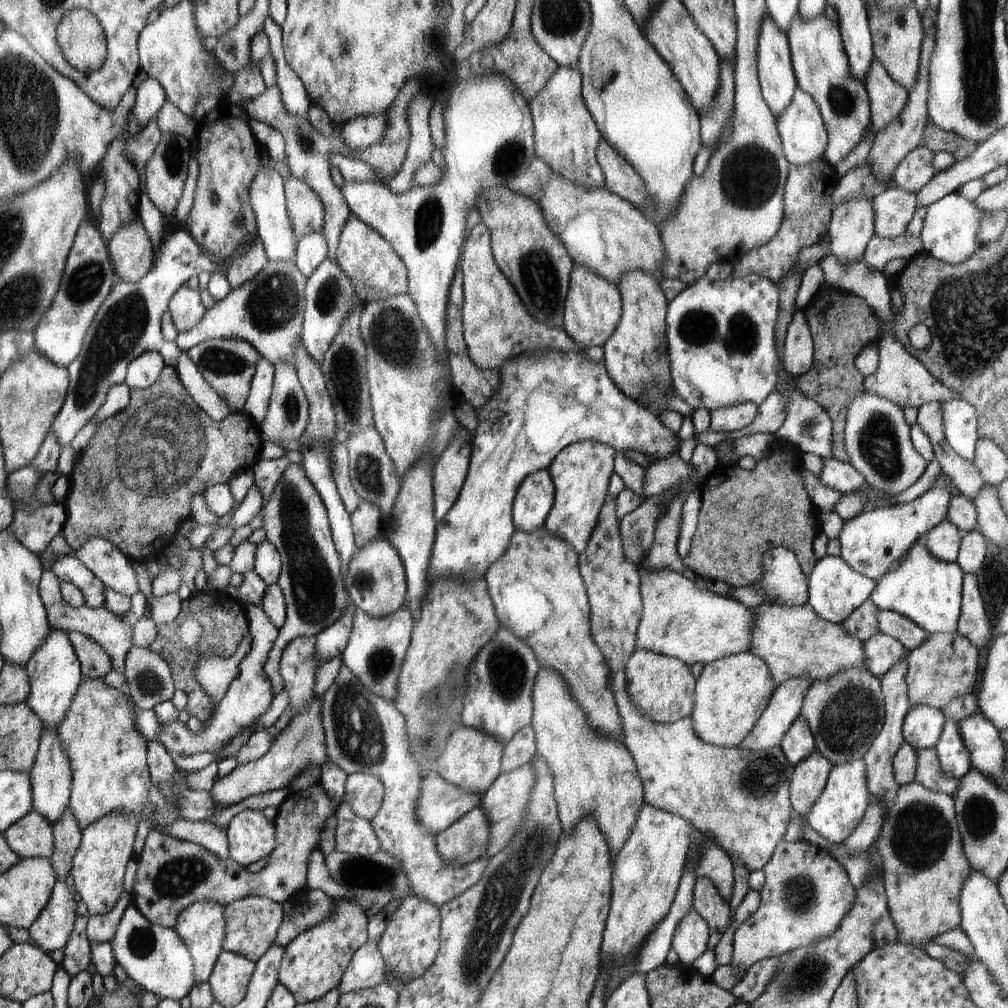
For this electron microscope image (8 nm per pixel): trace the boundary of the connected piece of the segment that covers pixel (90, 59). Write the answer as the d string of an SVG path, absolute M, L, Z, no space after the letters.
M84 8L66 12L56 28L56 42L68 64L87 74L98 70L107 55L100 22Z

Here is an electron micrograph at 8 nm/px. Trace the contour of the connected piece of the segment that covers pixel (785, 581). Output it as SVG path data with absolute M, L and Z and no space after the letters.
M784 547L762 554L762 576L751 585L766 596L767 603L792 606L809 602L807 576L794 553Z

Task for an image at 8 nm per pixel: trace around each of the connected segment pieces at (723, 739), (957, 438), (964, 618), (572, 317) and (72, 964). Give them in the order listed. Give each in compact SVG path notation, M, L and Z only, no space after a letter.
M739 652L707 664L696 680L694 708L690 714L694 734L712 746L740 746L766 710L776 688L766 662L752 652Z
M966 400L941 402L944 416L944 434L948 444L966 462L973 462L975 446L979 438L977 414L974 406Z
M964 573L958 632L979 651L988 644L994 632L986 618L984 601L975 574Z
M574 264L569 276L569 289L565 300L563 329L579 349L599 346L603 348L622 318L621 294L618 287L592 270Z
M76 902L76 916L74 916L74 930L70 932L70 940L64 950L62 966L70 976L76 976L78 972L86 971L90 960L90 943L87 936L87 924L90 920L86 905Z

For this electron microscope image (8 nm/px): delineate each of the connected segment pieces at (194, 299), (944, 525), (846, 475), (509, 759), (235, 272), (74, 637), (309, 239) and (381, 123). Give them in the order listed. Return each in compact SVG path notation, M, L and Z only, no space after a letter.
M185 285L170 299L168 311L178 332L190 332L200 326L206 308L200 298L200 290L190 290Z
M944 518L938 526L930 529L925 546L934 558L950 564L957 562L962 538L963 535L958 528L948 518Z
M822 458L822 474L820 480L836 490L836 492L858 492L860 488L866 488L867 484L863 476L851 466L851 464L842 462L838 458Z
M531 725L521 728L504 747L502 762L500 762L500 772L508 774L508 772L514 772L516 768L522 768L524 764L530 763L530 760L534 758L536 750L534 728Z
M256 238L251 248L243 255L238 256L227 268L226 280L232 288L238 288L252 280L268 266L269 258L260 238Z
M74 631L67 635L84 678L102 678L113 669L110 655L92 637Z
M321 232L304 236L297 244L295 264L302 276L310 278L328 257L328 242Z
M357 116L347 121L341 128L340 138L346 144L350 155L359 154L361 150L368 150L380 141L386 130L386 118L380 116Z

